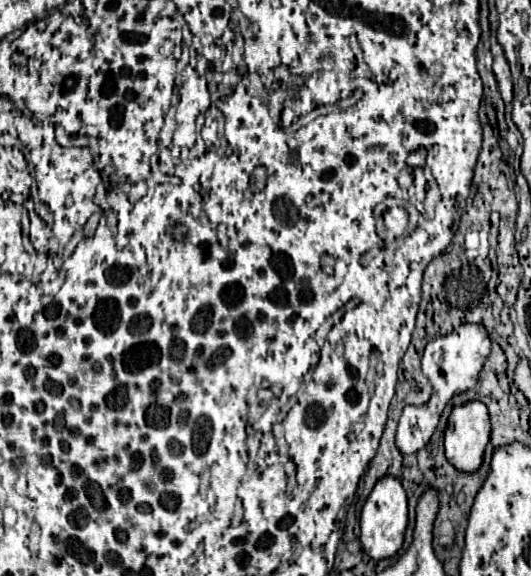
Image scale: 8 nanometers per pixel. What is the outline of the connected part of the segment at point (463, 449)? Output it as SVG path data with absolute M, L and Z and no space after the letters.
M480 401L454 407L444 433L448 461L464 471L480 469L486 445L490 441L490 419L488 409Z

